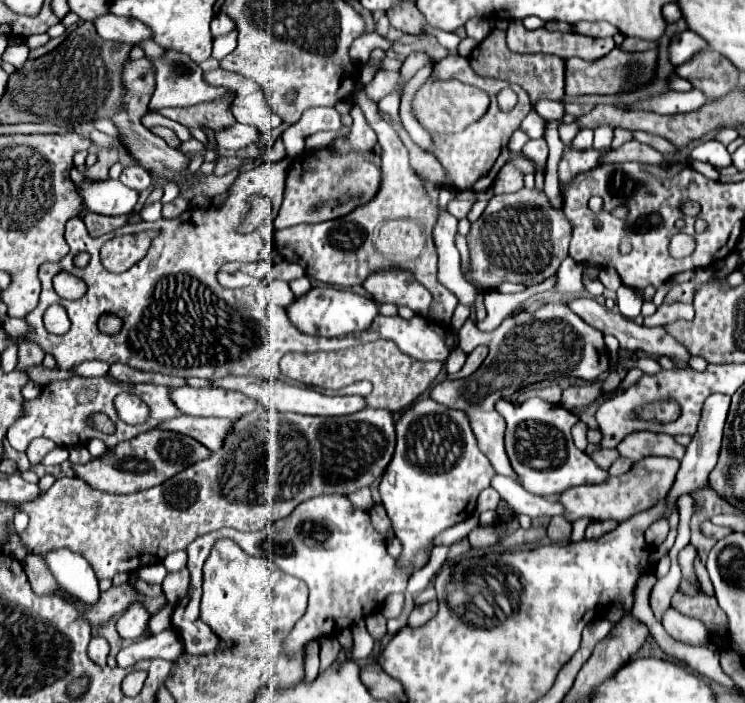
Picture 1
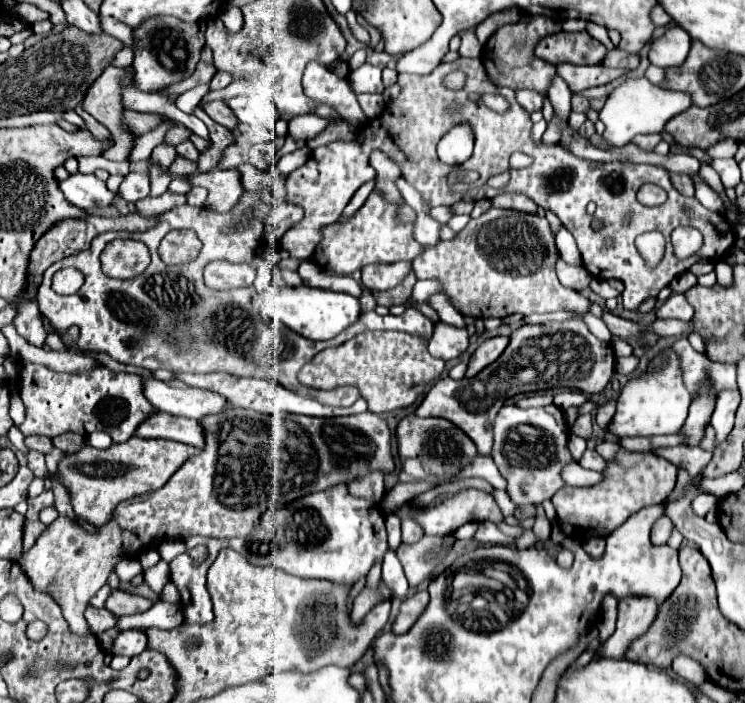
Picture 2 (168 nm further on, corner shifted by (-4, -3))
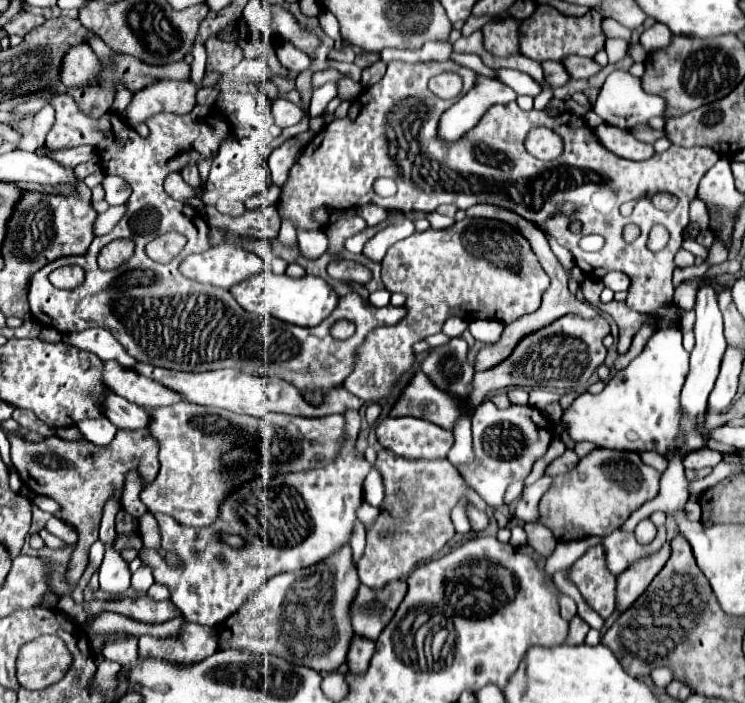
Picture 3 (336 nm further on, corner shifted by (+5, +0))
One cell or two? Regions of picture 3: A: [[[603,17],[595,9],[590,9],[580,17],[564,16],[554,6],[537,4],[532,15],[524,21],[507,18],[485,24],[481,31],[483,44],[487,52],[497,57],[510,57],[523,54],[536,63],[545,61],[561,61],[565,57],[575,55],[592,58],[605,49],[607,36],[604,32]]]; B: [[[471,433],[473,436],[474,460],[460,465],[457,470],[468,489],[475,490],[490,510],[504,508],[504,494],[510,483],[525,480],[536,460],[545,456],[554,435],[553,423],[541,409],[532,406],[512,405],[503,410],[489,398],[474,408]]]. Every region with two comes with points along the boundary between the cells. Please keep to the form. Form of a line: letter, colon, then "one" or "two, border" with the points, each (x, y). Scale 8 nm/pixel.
A: two, border (521, 21), (518, 26), (519, 52)
B: one

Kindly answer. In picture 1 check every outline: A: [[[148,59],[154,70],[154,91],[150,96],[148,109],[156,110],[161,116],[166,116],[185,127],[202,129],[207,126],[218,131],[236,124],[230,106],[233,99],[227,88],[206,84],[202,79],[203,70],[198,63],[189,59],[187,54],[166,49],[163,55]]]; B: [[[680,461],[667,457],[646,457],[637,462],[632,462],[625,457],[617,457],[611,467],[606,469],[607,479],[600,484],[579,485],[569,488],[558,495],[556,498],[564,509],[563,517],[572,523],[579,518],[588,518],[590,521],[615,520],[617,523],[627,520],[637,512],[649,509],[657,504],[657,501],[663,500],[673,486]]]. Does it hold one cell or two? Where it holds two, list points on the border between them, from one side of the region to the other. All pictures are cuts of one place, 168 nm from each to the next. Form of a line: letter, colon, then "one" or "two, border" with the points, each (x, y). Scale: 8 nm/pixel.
A: two, border (227, 94), (188, 106), (160, 107), (156, 111)
B: two, border (634, 462), (623, 473), (608, 475)

